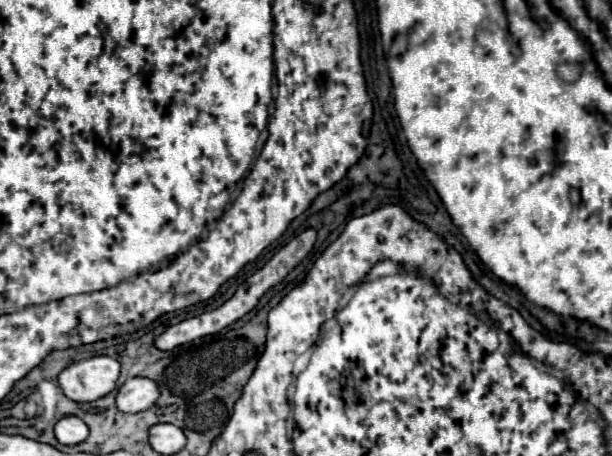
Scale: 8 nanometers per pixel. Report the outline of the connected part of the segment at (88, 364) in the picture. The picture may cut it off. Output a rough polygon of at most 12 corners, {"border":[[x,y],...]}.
{"border":[[96,355],[58,375],[62,393],[96,401],[116,387],[120,363]]}

